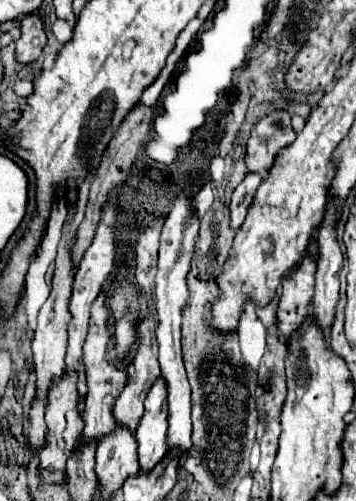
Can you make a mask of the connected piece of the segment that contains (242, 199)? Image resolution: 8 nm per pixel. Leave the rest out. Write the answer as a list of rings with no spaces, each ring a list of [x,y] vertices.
[[[248,173],[246,179],[234,189],[232,201],[230,201],[230,217],[232,217],[232,229],[240,227],[244,223],[244,217],[248,215],[248,207],[252,203],[252,197],[262,181],[260,173]]]

